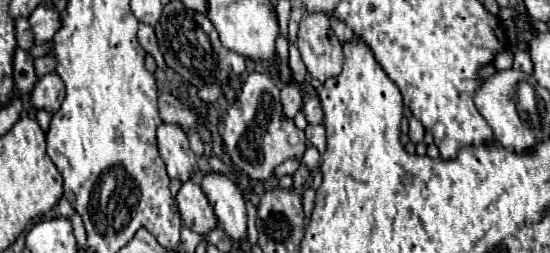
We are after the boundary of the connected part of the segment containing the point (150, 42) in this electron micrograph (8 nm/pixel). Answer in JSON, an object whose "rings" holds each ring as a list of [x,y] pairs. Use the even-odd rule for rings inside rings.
{"rings":[[[141,23],[139,25],[139,33],[137,33],[137,39],[139,39],[139,43],[141,43],[141,47],[157,61],[157,67],[159,69],[165,69],[167,65],[165,65],[165,61],[163,61],[163,55],[161,55],[161,51],[159,51],[159,45],[157,45],[157,37],[155,37],[155,31],[153,31],[153,27],[151,25],[145,25],[145,23]]]}

